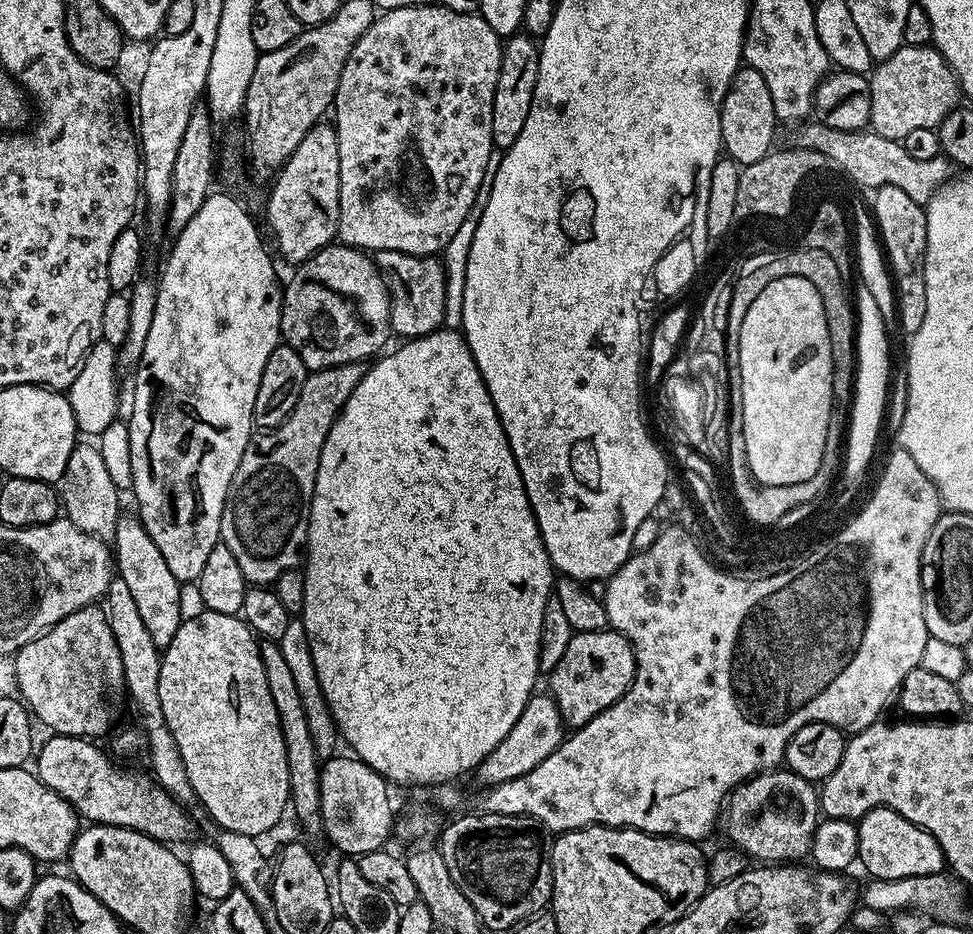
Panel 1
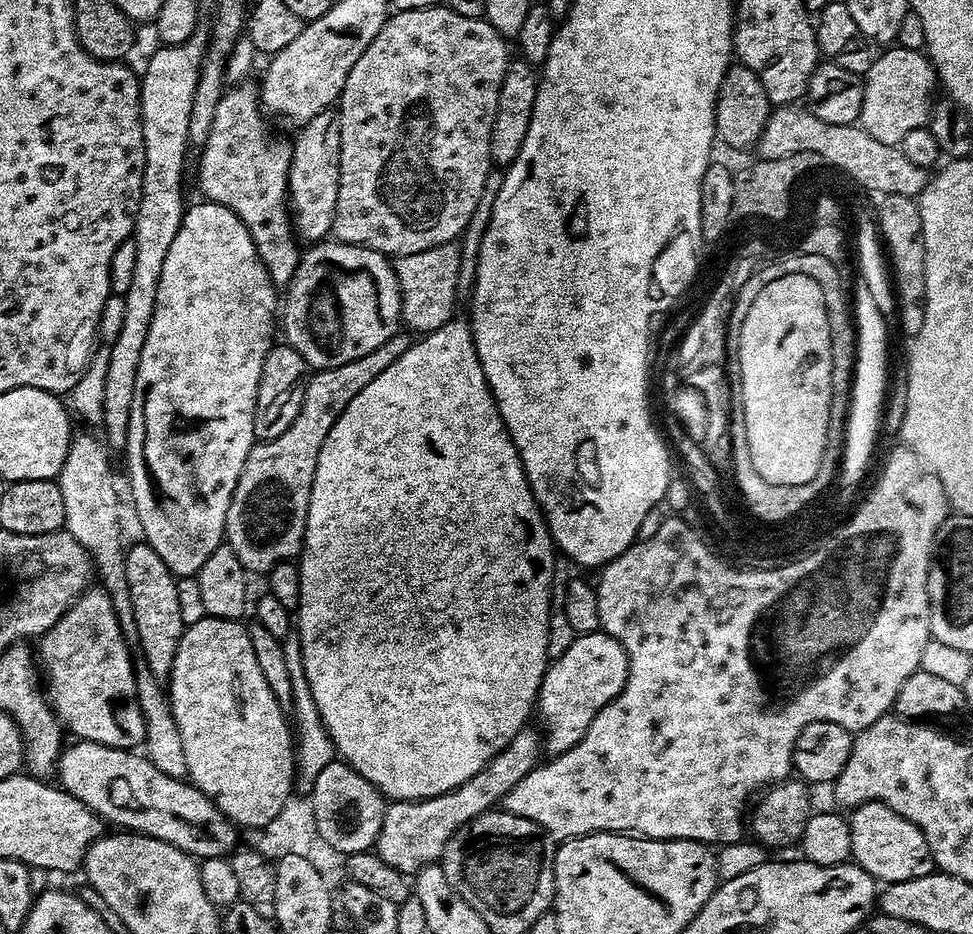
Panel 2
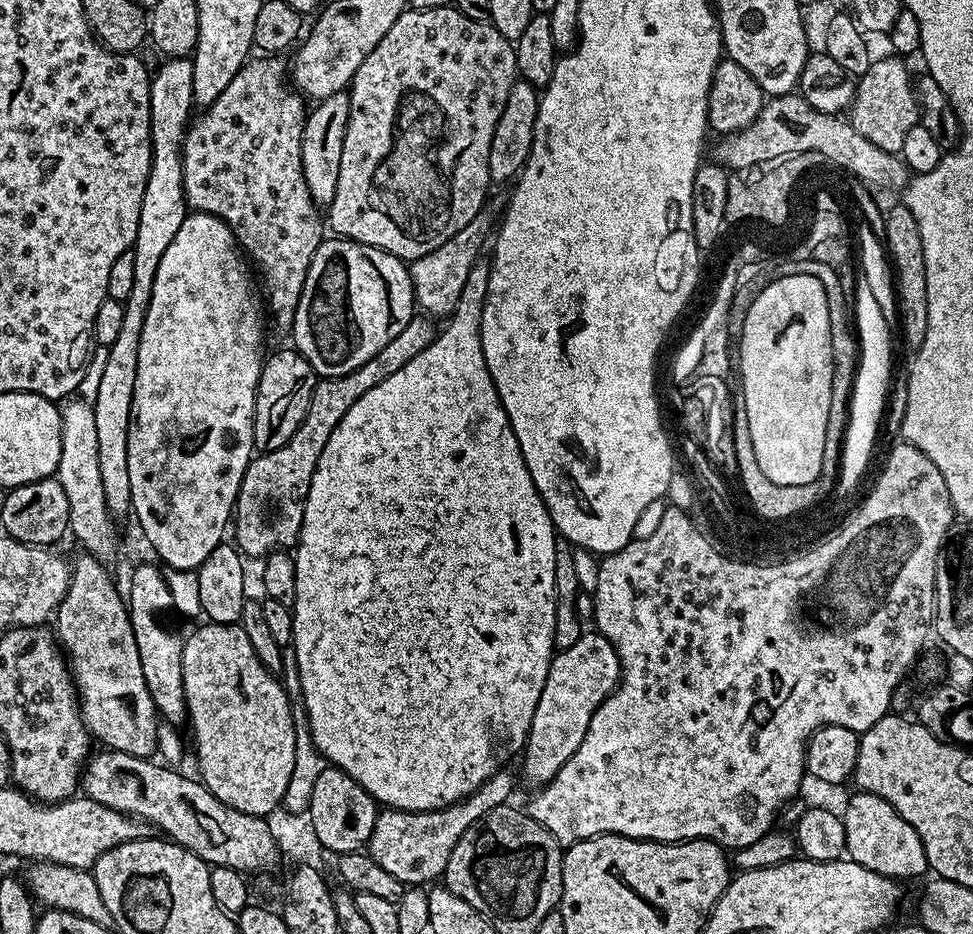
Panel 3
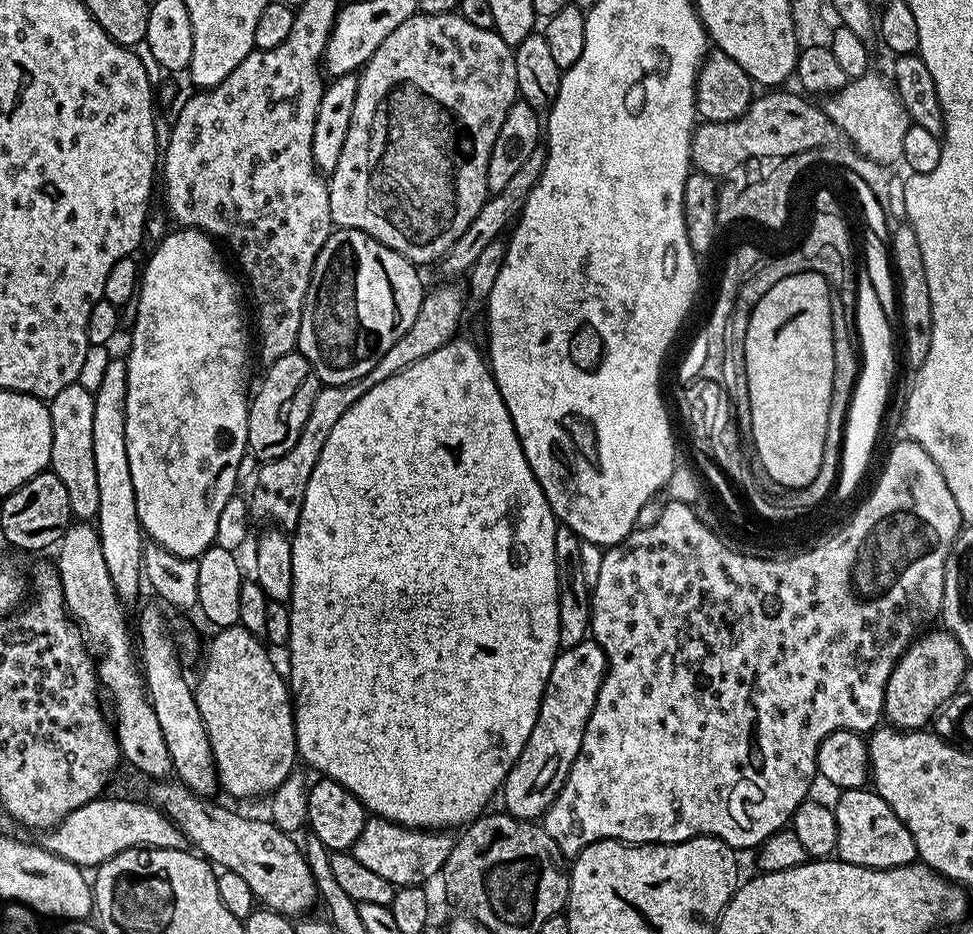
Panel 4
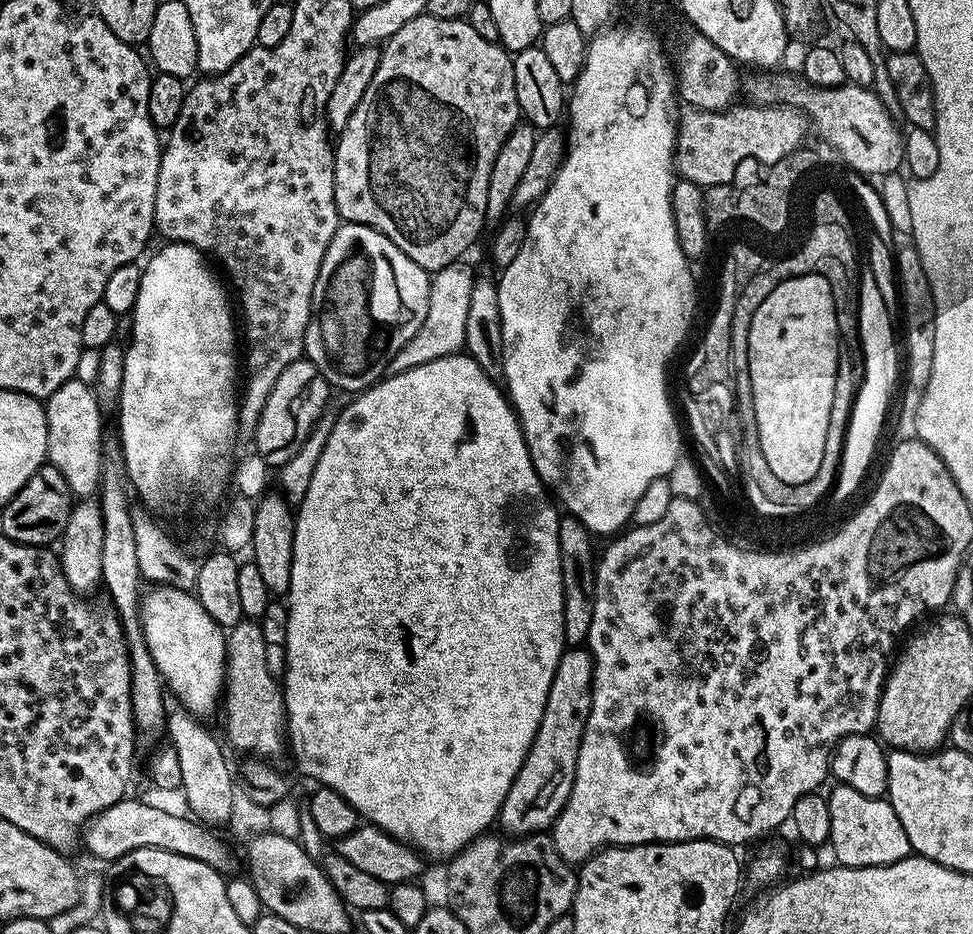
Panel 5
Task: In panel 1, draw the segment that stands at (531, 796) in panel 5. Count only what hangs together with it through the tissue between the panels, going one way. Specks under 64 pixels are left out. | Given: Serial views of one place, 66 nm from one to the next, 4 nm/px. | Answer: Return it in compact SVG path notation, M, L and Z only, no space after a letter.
M577 632L573 635L570 646L566 646L566 654L562 654L562 662L558 662L558 666L554 666L550 674L550 695L558 706L565 725L575 730L618 702L618 698L622 698L622 694L626 694L632 684L635 673L636 651L620 632Z

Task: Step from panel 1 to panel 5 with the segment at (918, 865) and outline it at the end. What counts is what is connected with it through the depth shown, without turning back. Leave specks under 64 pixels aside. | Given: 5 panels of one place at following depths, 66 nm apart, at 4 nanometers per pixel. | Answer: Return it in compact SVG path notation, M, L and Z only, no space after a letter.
M836 784L833 789L826 799L830 806L830 849L836 855L837 865L846 868L886 866L913 855L910 838L887 799L858 794L858 790L845 784Z

